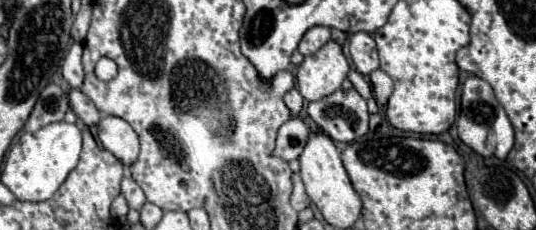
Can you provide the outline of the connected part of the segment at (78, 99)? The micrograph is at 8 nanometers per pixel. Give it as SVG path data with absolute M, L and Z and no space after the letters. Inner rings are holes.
M71 89L69 91L69 101L71 101L71 109L75 111L75 115L85 123L85 125L97 125L101 119L101 113L97 111L97 107L91 103L91 99L87 95L83 95L79 89Z

